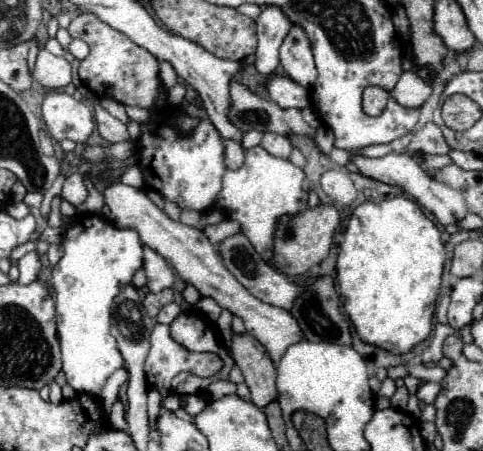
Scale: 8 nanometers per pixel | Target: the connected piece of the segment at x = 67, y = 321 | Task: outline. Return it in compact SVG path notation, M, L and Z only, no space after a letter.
M79 215L79 217L67 227L67 231L65 231L65 235L63 235L63 249L65 249L65 253L63 253L61 261L53 267L53 289L55 289L55 301L57 301L57 333L59 333L59 341L61 341L61 353L63 353L63 373L65 373L67 383L75 389L75 393L79 393L79 395L85 393L85 395L99 397L99 395L101 395L101 389L103 389L103 385L105 385L105 381L115 373L115 369L123 367L123 357L121 357L121 353L119 353L119 349L117 349L117 345L115 345L113 335L109 333L109 327L111 327L111 303L113 303L113 299L115 299L115 295L117 295L119 285L121 285L121 283L131 283L133 273L143 265L143 261L141 261L143 245L141 245L141 241L139 241L139 237L137 237L137 233L135 233L133 229L117 229L117 227L113 227L111 223L107 223L107 219L101 219L101 217L97 217L97 215Z

